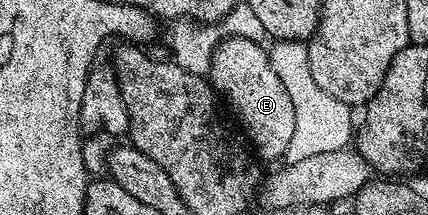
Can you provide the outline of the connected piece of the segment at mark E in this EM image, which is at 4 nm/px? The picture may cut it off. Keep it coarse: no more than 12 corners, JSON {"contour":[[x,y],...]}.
{"contour":[[226,37],[209,80],[262,161],[282,159],[295,108],[268,49]]}

